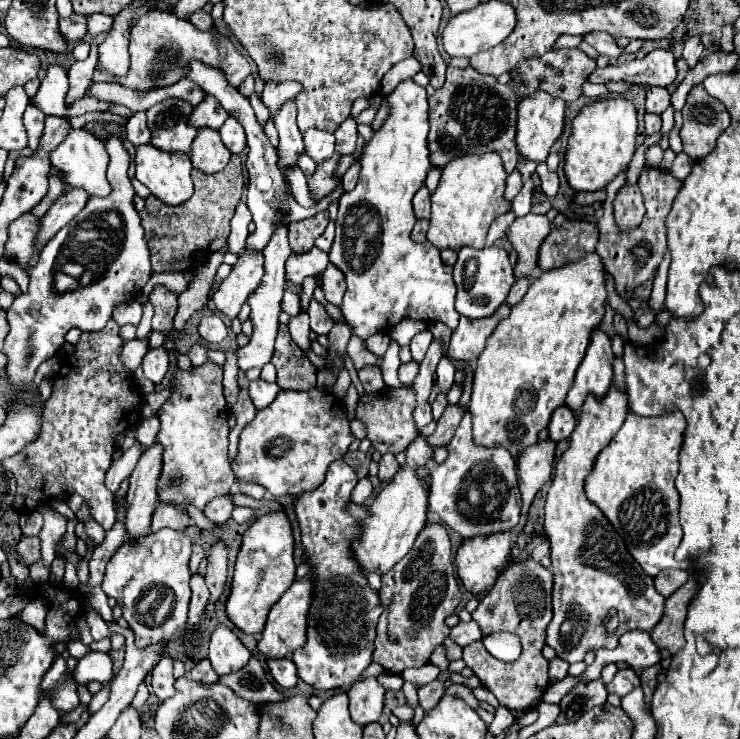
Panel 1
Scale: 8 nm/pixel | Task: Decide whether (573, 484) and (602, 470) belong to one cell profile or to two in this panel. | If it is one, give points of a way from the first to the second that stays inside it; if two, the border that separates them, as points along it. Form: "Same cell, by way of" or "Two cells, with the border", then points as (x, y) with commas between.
Two cells, with the border (625, 421), (621, 429), (615, 434), (613, 440), (599, 452), (593, 464), (593, 469), (585, 480), (587, 498), (603, 511), (603, 514), (614, 526)

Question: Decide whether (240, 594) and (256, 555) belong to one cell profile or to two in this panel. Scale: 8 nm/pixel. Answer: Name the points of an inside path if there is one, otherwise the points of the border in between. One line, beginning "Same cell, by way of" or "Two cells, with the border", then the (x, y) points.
Same cell, by way of (250, 575)

